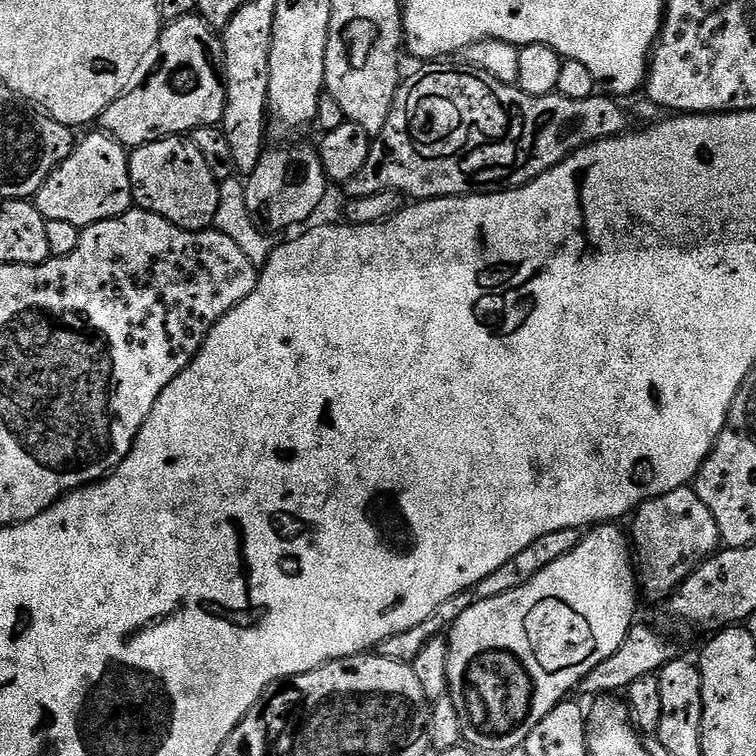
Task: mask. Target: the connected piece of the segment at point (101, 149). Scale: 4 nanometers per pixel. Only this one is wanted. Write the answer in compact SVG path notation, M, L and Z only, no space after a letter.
M95 130L84 141L77 143L71 154L62 161L46 178L46 182L38 189L34 203L45 220L54 222L70 222L70 226L78 229L89 228L103 220L114 220L133 207L132 187L130 186L129 149L119 144L114 137L103 130Z

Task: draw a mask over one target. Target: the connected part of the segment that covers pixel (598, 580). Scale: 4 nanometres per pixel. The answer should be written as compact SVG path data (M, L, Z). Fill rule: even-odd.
M609 522L595 525L581 539L579 546L570 550L570 554L550 562L550 566L546 566L538 574L534 574L534 578L530 578L525 584L518 586L518 590L510 590L510 594L498 594L498 598L486 598L472 603L466 610L466 614L462 614L462 618L453 622L447 633L448 645L450 646L448 691L454 706L458 706L458 718L462 722L464 740L473 749L479 750L481 748L484 752L496 752L496 754L503 754L506 750L523 748L526 738L530 738L530 730L534 730L534 726L538 726L538 722L542 722L542 718L546 718L546 714L550 714L550 710L554 710L554 706L563 704L565 700L569 699L572 691L575 693L579 689L586 674L590 674L590 670L594 670L594 666L598 666L598 662L610 658L610 654L614 654L614 650L618 650L618 646L622 646L626 634L632 629L632 625L637 619L636 596L638 600L638 581L634 560L630 555L629 537L626 535L625 529L623 532L620 526Z

